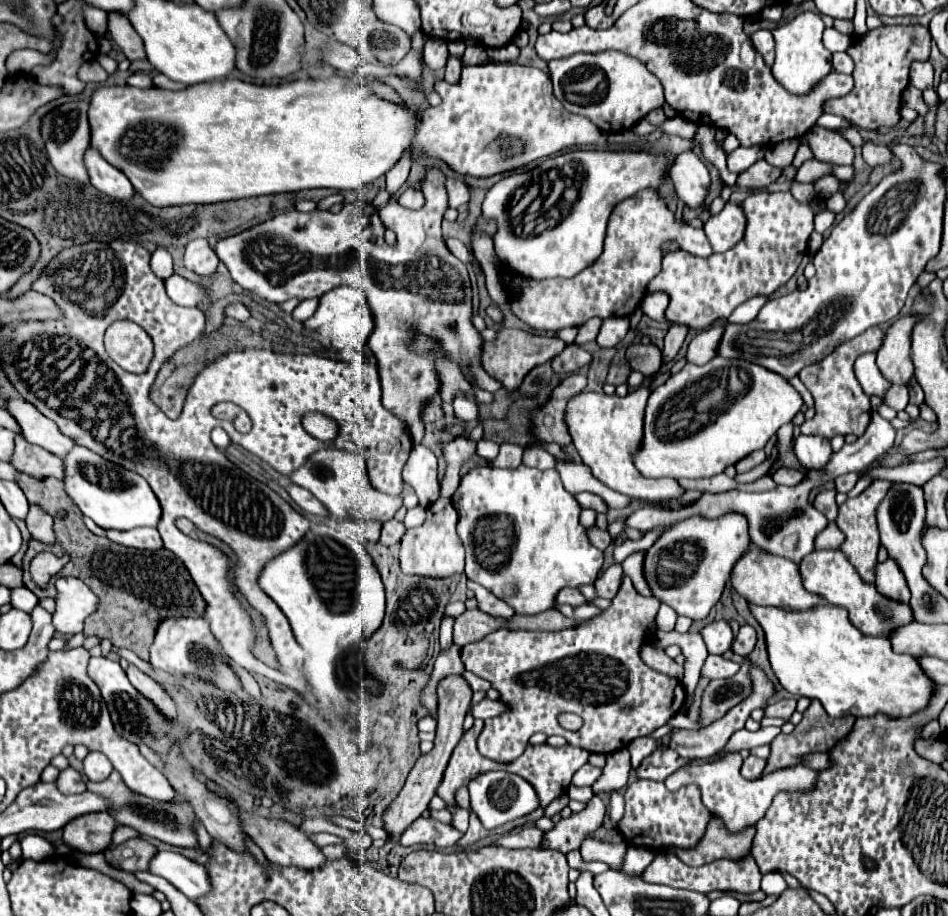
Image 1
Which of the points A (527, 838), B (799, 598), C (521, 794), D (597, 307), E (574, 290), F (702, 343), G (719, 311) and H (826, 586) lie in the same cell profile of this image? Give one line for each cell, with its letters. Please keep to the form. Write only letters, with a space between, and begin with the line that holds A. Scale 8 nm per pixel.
A
B
C
D E
F
G
H

